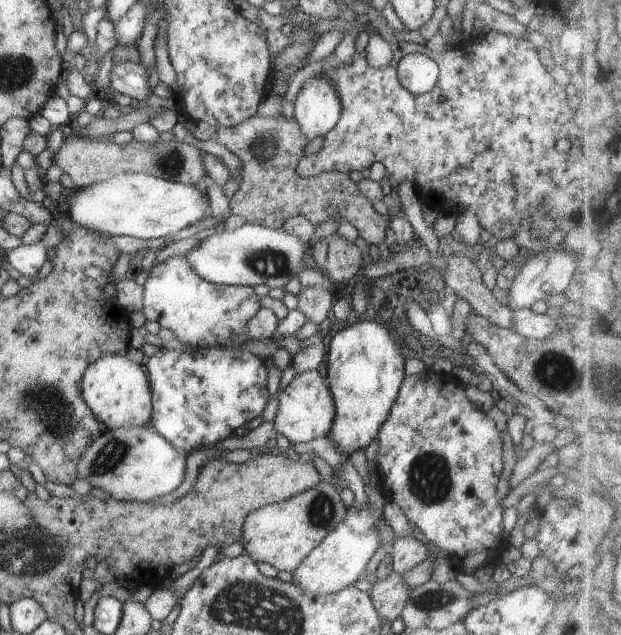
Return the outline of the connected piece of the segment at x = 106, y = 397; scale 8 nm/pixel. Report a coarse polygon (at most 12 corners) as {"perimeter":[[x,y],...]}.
{"perimeter":[[103,354],[87,366],[83,400],[109,428],[150,425],[141,364]]}

